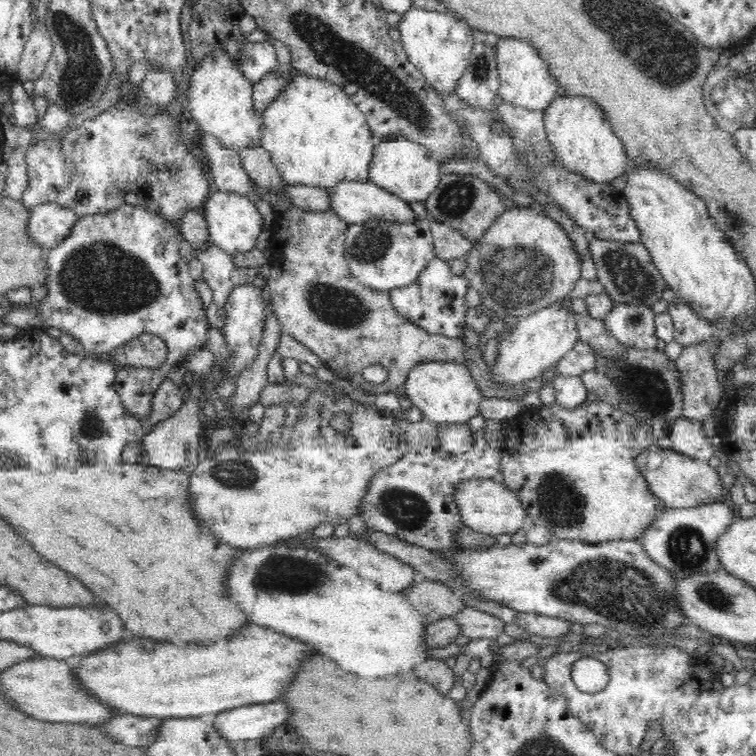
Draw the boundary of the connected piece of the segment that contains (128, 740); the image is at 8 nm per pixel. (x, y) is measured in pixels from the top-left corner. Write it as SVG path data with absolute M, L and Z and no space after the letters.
M126 713L114 716L101 730L110 733L118 742L146 747L158 739L164 720L162 717Z

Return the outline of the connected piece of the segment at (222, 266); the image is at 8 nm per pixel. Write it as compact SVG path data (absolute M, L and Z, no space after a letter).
M210 244L208 250L202 253L196 258L204 264L202 278L213 290L212 304L207 308L208 319L212 328L222 331L228 325L226 306L235 287L231 281L234 268L233 256L214 244Z

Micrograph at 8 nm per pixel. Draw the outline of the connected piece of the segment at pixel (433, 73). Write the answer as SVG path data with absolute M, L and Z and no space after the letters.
M413 7L402 16L398 29L409 62L424 75L427 83L440 95L456 95L460 78L471 65L469 59L476 43L468 22L452 11L438 13Z

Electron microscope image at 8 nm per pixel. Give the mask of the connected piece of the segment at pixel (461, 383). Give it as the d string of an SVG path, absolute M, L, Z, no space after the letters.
M455 362L418 364L406 380L405 393L413 406L421 411L423 418L437 425L468 424L476 414L480 414L480 404L485 398L468 367Z

